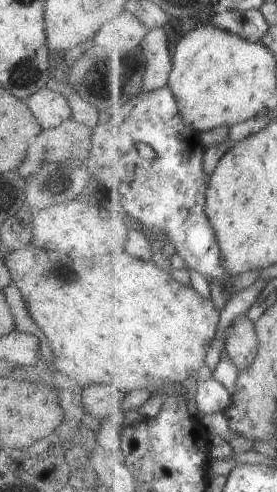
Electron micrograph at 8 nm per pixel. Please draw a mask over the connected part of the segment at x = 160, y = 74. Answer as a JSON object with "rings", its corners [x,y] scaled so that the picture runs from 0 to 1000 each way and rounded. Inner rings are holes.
{"rings":[[[549,59],[502,96],[527,108],[534,124],[513,183],[542,189],[542,185],[563,185],[606,171],[614,144],[621,144],[621,116],[606,104],[606,71],[592,59]]]}

